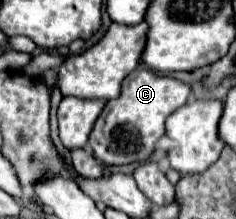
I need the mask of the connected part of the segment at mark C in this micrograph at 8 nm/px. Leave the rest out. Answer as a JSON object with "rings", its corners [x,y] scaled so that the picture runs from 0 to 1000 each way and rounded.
{"rings":[[[576,311],[517,374],[517,420],[500,447],[458,457],[432,521],[415,530],[398,594],[381,603],[373,667],[415,740],[441,758],[508,758],[551,740],[619,740],[653,694],[661,639],[695,612],[703,539],[788,475],[805,393],[729,356],[661,338],[627,311]]]}

